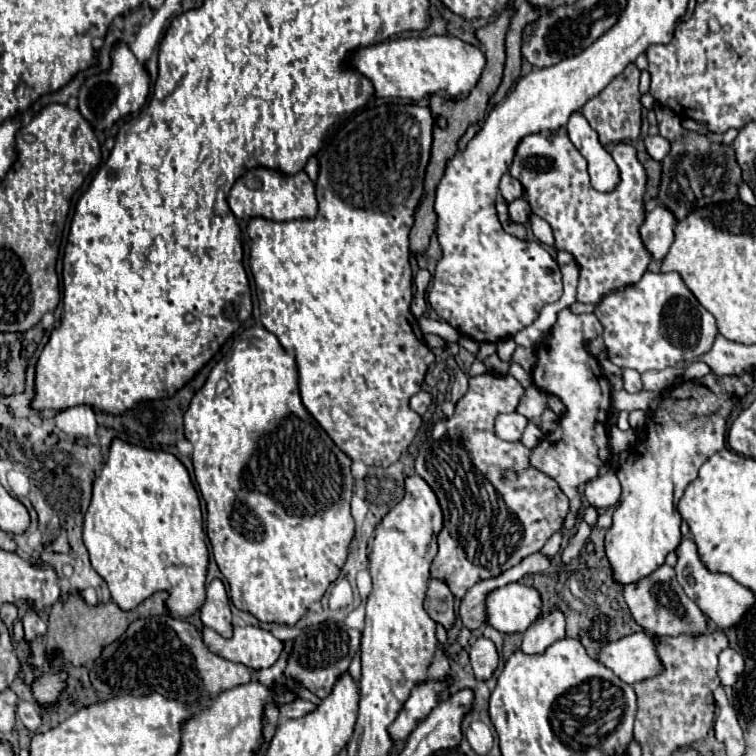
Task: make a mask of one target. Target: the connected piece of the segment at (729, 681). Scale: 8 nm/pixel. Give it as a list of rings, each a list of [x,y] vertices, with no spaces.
[[[731,647],[719,655],[719,679],[723,685],[735,685],[743,673],[743,657]]]

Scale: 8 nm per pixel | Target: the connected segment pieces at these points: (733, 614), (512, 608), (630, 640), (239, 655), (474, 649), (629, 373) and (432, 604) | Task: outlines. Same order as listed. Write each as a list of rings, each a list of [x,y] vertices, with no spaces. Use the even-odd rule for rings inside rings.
[[[683,539],[681,545],[677,547],[677,581],[685,589],[685,593],[699,605],[699,609],[723,631],[735,627],[745,615],[751,605],[755,605],[755,593],[751,593],[747,587],[739,585],[735,579],[729,575],[713,575],[705,569],[705,565],[699,561],[697,547],[691,539]]]
[[[523,583],[505,585],[487,597],[487,623],[505,635],[525,633],[541,615],[541,593]]]
[[[633,633],[629,637],[623,637],[615,643],[609,643],[601,649],[599,661],[609,667],[621,681],[633,685],[637,681],[643,681],[647,677],[657,677],[663,671],[663,663],[659,661],[659,653],[655,653],[655,641],[647,633]]]
[[[253,625],[235,627],[231,639],[217,635],[213,629],[203,629],[203,641],[211,653],[235,663],[243,663],[255,671],[273,667],[283,651],[283,641]]]
[[[479,637],[469,651],[471,657],[471,667],[477,679],[489,679],[493,675],[493,671],[497,669],[499,663],[499,655],[495,649],[495,643],[487,637]]]
[[[623,369],[623,379],[625,379],[625,391],[629,391],[629,393],[643,391],[641,375],[635,369]]]
[[[437,579],[429,581],[427,597],[425,597],[425,611],[437,623],[441,623],[447,631],[455,625],[455,599],[449,587]]]

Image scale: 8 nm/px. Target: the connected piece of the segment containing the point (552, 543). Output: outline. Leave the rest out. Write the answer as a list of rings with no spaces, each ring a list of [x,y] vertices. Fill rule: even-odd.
[[[559,529],[559,533],[555,533],[555,535],[547,541],[547,545],[541,549],[541,553],[545,553],[547,557],[553,557],[555,553],[559,553],[561,541],[563,541],[563,529]]]

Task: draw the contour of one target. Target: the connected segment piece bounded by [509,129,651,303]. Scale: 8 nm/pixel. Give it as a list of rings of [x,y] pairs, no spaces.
[[[567,129],[523,137],[509,169],[523,183],[525,199],[533,213],[553,227],[555,249],[569,251],[575,257],[579,265],[577,301],[581,303],[599,303],[611,289],[639,281],[651,263],[651,255],[637,231],[645,217],[645,169],[637,161],[635,147],[629,143],[617,143],[611,155],[619,167],[619,185],[611,193],[599,193],[591,187],[587,161],[571,143]]]

